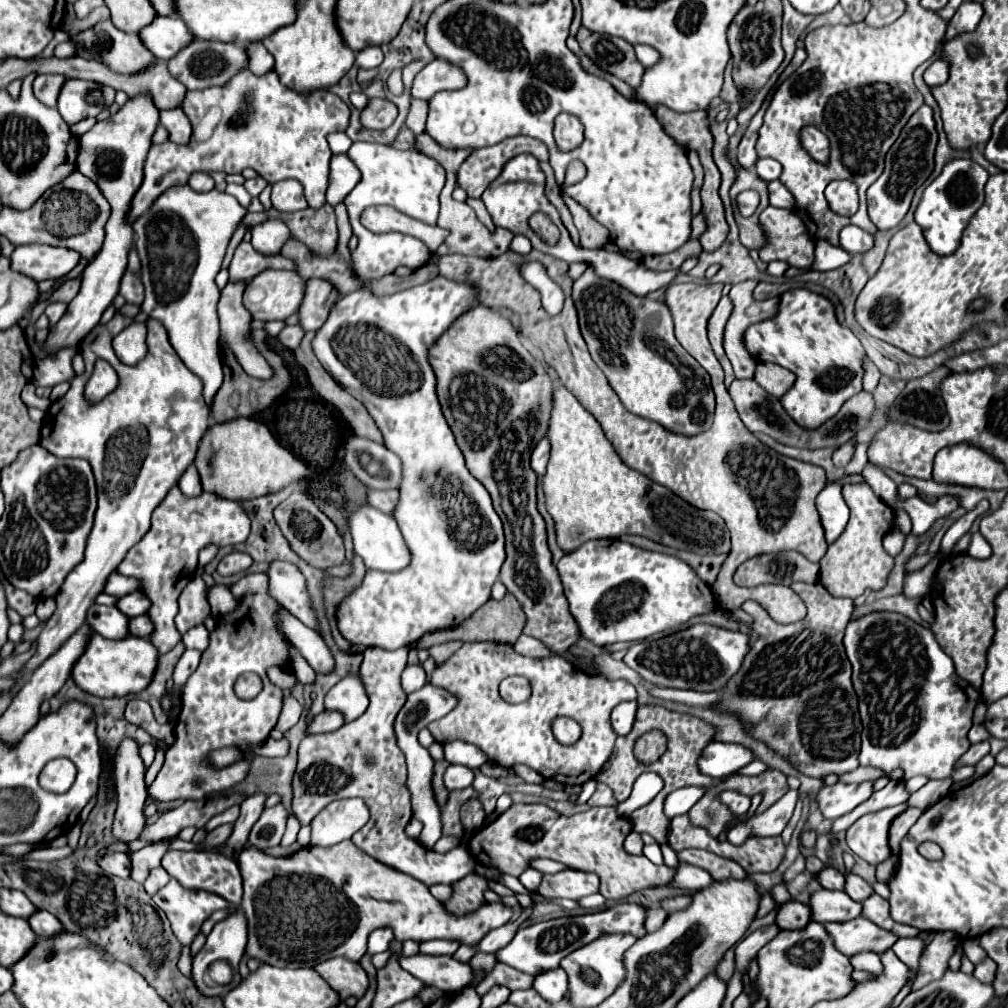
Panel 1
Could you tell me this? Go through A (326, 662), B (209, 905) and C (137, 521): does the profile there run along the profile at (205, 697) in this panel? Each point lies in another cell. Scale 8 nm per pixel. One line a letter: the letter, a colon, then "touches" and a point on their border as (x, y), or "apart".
A: touches (283, 630)
B: apart
C: apart

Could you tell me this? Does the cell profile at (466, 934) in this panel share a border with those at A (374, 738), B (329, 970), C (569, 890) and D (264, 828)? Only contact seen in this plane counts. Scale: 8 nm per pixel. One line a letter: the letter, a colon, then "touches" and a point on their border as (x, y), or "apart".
A: touches (389, 864)
B: touches (336, 957)
C: apart
D: touches (256, 849)

